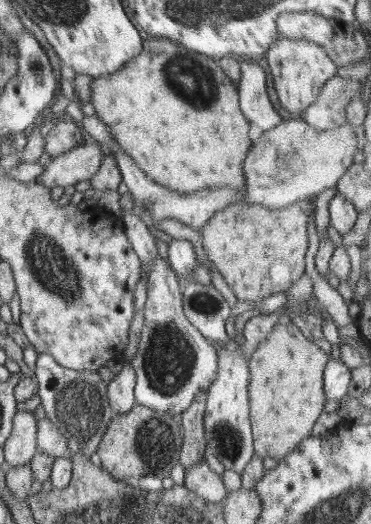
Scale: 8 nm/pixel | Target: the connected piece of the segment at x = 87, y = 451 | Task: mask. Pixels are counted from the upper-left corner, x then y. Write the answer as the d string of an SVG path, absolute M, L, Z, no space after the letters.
M43 352L37 356L35 380L39 383L38 394L47 419L55 423L67 439L68 456L81 453L90 459L91 455L97 453L99 443L114 416L107 398L106 383L97 372L68 369Z

